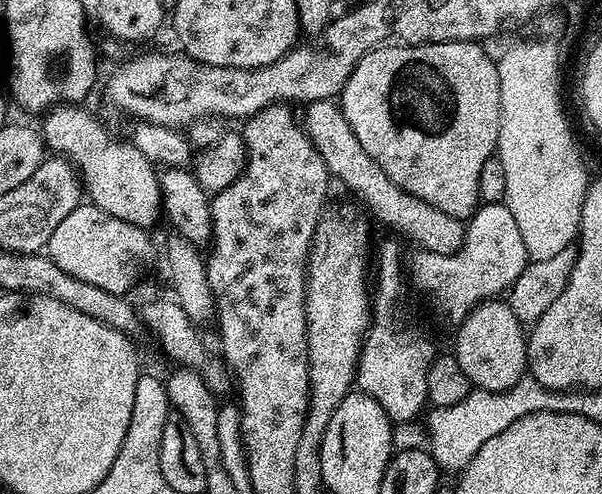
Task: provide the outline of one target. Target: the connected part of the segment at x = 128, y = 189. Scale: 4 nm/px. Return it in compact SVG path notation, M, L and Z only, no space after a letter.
M74 104L56 106L50 109L42 117L42 120L43 128L41 127L41 135L44 145L50 151L52 148L55 151L52 153L56 157L66 157L66 159L74 164L76 172L79 173L82 191L90 203L95 204L105 213L111 214L114 218L119 218L123 222L146 230L153 229L154 224L161 220L163 198L159 189L159 172L156 165L152 164L149 158L145 158L145 154L141 154L141 150L137 150L126 139L114 140L99 125L98 118L93 113L86 112L83 106L76 106Z

